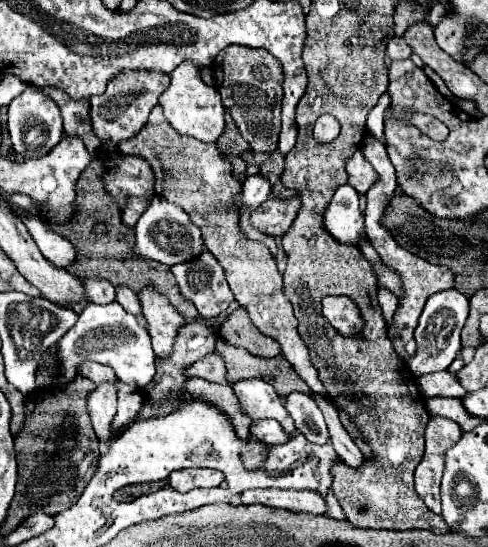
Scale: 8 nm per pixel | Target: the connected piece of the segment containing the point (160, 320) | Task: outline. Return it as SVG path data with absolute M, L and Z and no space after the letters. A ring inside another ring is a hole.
M152 285L142 287L142 293L138 293L138 301L142 305L142 315L146 319L156 357L170 357L178 329L188 323L186 317L178 313L168 297L164 293L158 293Z

